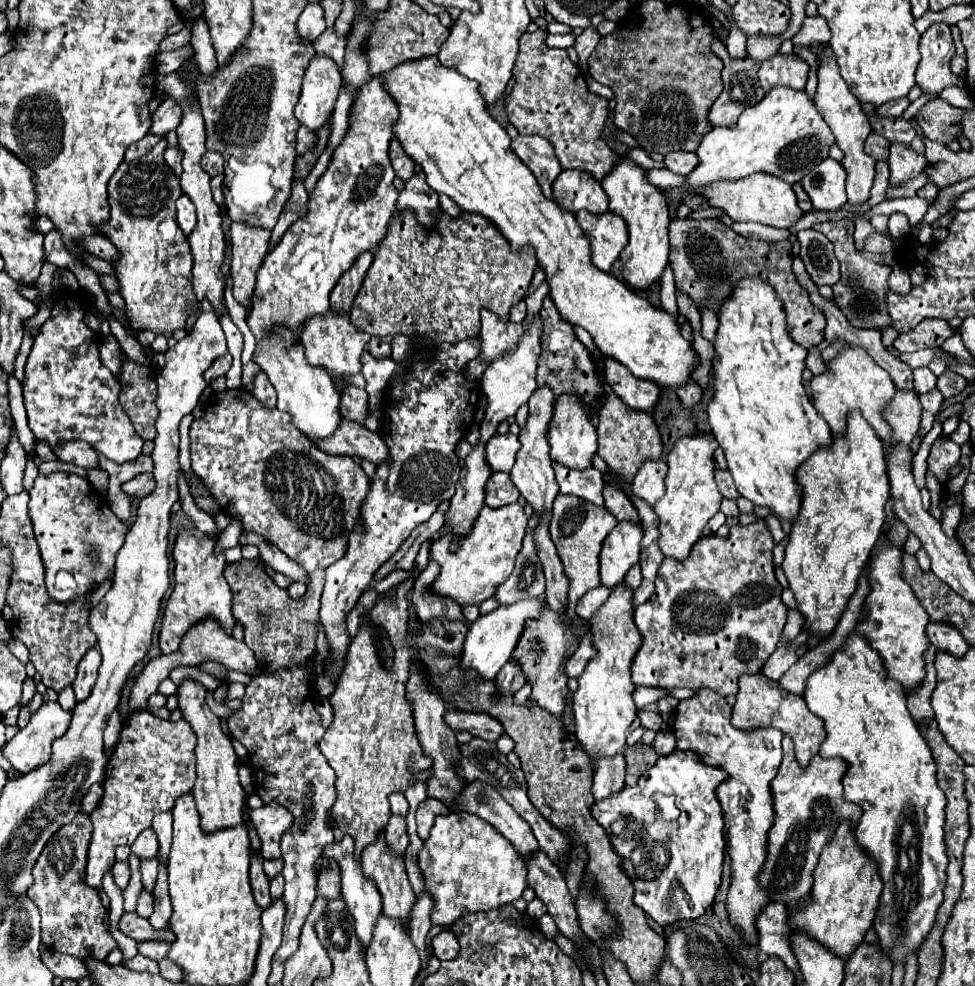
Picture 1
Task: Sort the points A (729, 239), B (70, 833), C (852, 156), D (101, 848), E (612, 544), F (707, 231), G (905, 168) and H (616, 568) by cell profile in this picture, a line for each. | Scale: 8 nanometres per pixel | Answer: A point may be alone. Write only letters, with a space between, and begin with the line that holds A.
A F
B
C
D
E H
G

